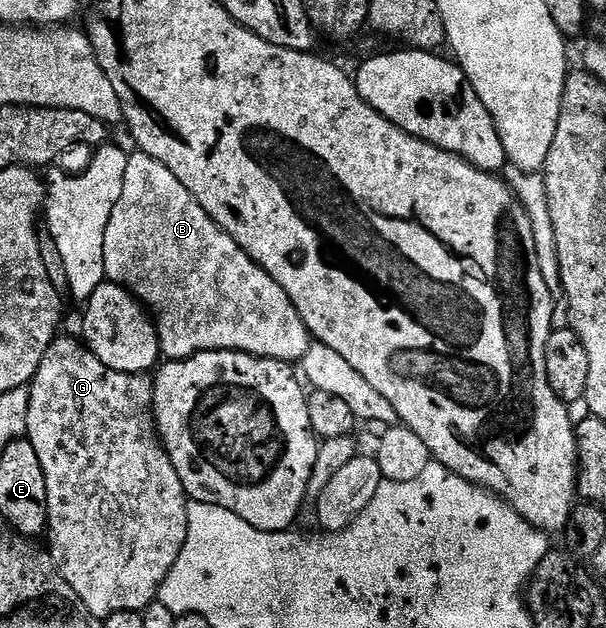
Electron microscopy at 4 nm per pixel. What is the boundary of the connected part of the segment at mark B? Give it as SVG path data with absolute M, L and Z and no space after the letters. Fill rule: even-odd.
M141 151L130 153L128 171L124 173L124 195L120 197L120 203L116 203L116 207L112 211L112 219L108 221L108 231L104 233L104 267L107 282L125 288L152 314L158 328L163 358L171 361L184 361L188 357L194 357L198 353L207 353L213 349L234 349L237 353L250 353L254 357L271 357L274 361L298 363L310 350L312 344L310 333L300 319L292 299L288 299L284 287L280 287L280 283L276 283L276 279L272 279L272 275L268 275L268 271L261 269L239 247L236 239L232 239L232 235L225 233L212 220L208 211L204 211L204 207L200 207L200 203L196 203L196 199L188 191L188 187L184 187L184 183L180 183L180 179L176 179L176 175L172 175L172 171L168 171L168 167L164 167L164 163L152 159L147 153Z

